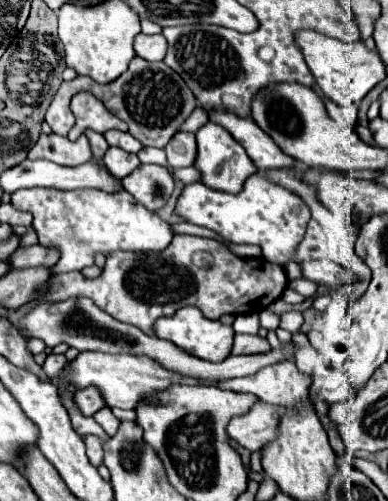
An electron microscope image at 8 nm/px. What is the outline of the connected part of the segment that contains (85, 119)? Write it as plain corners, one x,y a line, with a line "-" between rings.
78,93
78,97
72,99
72,113
76,117
76,125
70,129
68,139
76,141
80,135
84,135
86,129
92,129
96,133
106,133
110,129
128,131
128,125
112,115
96,97
88,93

